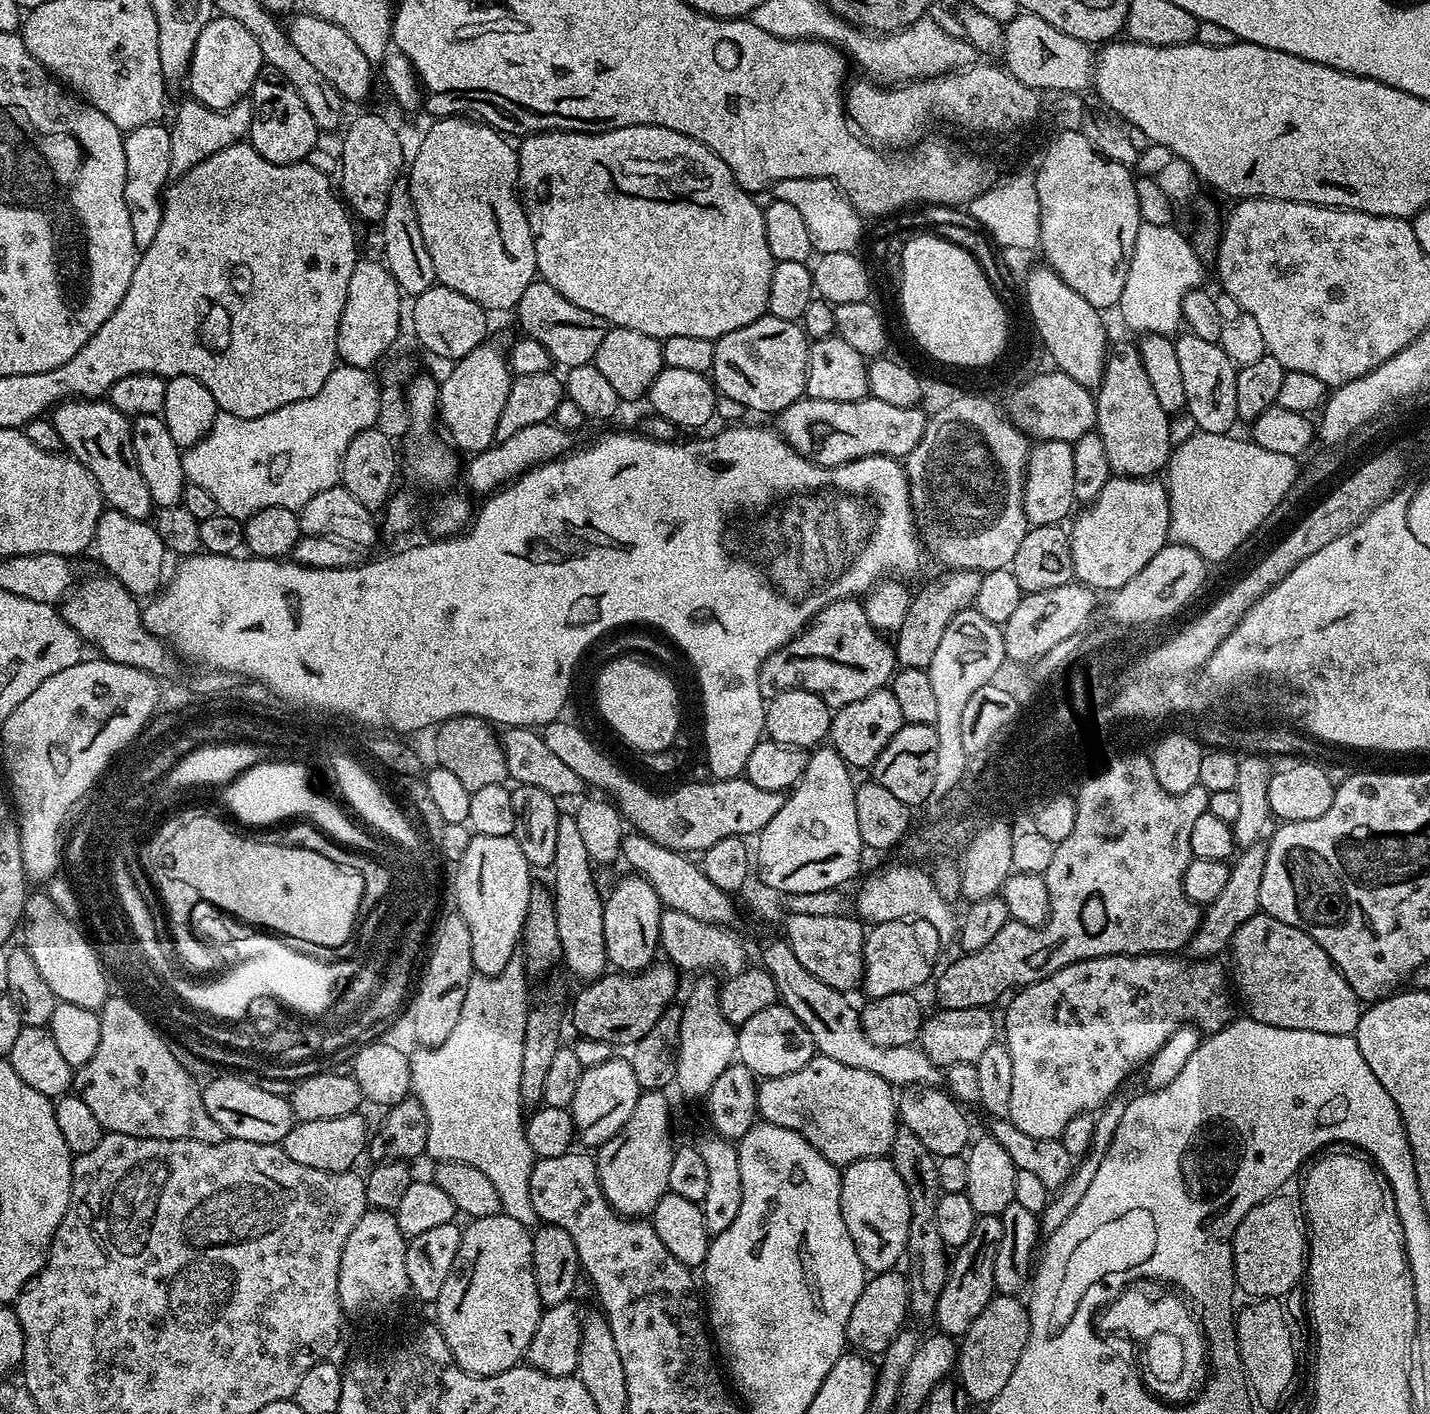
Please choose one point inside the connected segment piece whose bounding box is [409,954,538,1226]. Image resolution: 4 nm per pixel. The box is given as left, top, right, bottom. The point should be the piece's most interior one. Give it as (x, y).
(470, 1086)

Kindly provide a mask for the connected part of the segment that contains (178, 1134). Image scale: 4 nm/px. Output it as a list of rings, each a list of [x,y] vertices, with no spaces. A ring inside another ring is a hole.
[[[117,994],[109,995],[98,1015],[102,1038],[94,1058],[75,1069],[74,1092],[86,1102],[105,1133],[130,1134],[139,1140],[222,1143],[224,1131],[210,1118],[201,1085],[196,1085],[187,1066],[172,1053],[173,1045],[156,1033],[157,1025],[139,1007]]]

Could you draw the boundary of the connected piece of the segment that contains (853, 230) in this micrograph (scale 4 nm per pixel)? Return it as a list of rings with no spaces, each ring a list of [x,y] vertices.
[[[787,179],[773,185],[773,199],[790,203],[801,211],[805,219],[806,231],[817,253],[838,254],[839,252],[856,252],[860,239],[864,236],[865,221],[856,212],[844,195],[843,189],[832,179]]]

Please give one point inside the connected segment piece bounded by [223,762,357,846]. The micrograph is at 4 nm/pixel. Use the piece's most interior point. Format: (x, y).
(246, 796)

